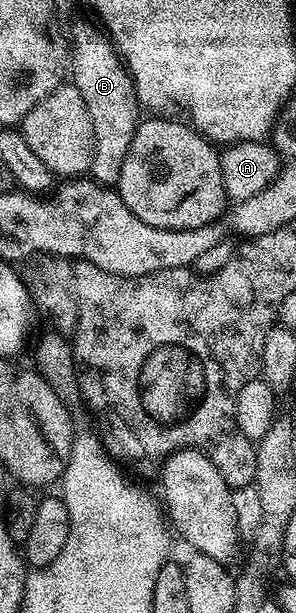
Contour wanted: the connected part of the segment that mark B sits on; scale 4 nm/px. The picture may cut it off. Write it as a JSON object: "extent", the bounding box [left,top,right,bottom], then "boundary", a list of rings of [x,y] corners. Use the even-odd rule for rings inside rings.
{"extent":[69,23,141,185],"boundary":[[[79,23],[75,27],[73,62],[69,71],[75,74],[73,86],[81,93],[85,109],[89,109],[89,121],[93,121],[90,178],[100,185],[118,184],[125,153],[129,153],[129,141],[133,141],[133,133],[141,122],[141,104],[135,83],[114,44],[97,27],[95,29],[87,23]]]}

